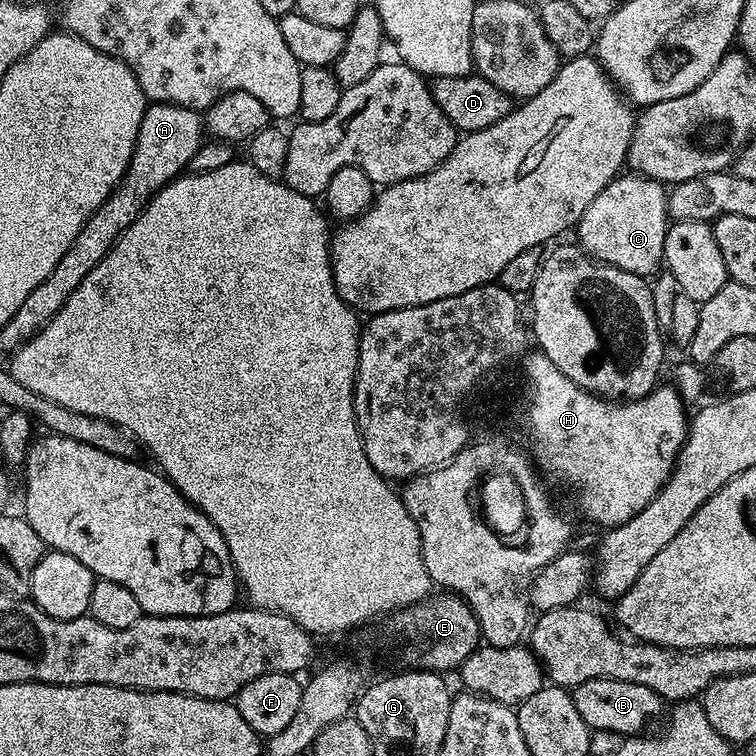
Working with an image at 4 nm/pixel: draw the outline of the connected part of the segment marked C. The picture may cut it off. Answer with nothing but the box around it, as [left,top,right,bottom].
[578,174,668,278]

